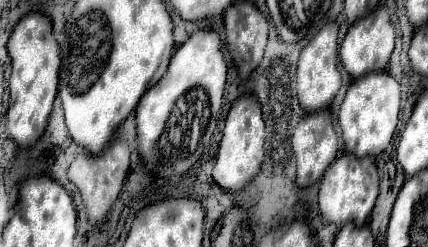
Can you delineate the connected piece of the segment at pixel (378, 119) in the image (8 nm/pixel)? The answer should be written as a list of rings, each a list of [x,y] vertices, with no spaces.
[[[372,72],[352,82],[338,112],[344,148],[358,156],[378,156],[390,144],[400,112],[400,84],[388,72]]]

